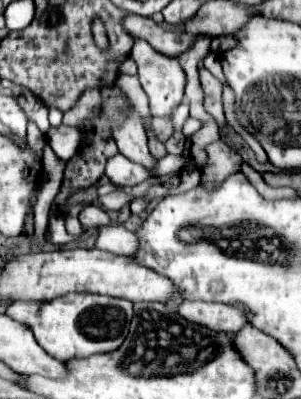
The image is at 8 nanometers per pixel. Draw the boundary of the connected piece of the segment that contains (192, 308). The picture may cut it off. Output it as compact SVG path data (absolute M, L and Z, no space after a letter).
M184 301L178 305L178 315L200 327L208 327L212 331L224 331L228 335L240 331L246 325L244 313L224 303Z

